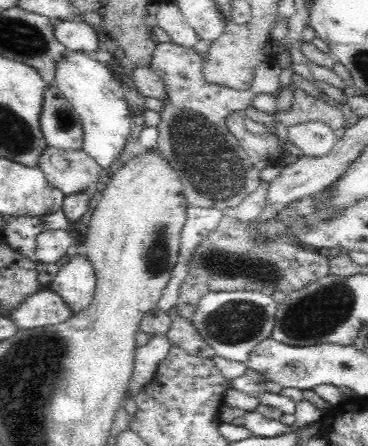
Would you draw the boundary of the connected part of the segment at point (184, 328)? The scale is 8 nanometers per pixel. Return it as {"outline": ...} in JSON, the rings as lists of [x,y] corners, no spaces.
{"outline":[[[174,308],[168,313],[172,315],[172,328],[166,334],[169,344],[180,346],[188,351],[188,354],[198,357],[214,359],[217,356],[216,351],[200,336],[191,322],[180,318]]]}

